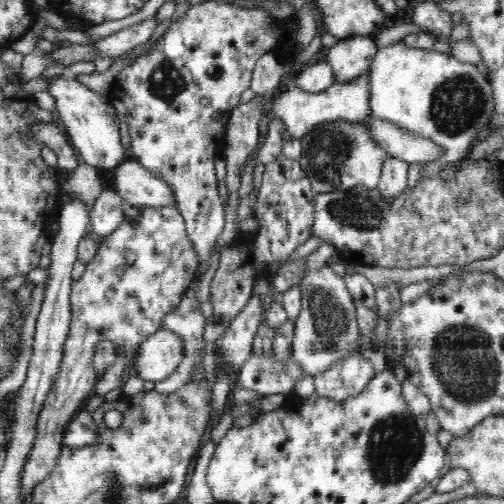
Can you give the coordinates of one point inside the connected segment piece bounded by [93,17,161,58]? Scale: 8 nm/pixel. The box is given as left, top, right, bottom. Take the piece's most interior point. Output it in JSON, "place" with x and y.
{"place":[129,38]}

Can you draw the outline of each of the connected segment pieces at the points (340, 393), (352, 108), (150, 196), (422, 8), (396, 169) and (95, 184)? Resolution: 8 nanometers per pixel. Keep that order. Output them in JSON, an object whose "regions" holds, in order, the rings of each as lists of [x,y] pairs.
{"regions":[[[[354,352],[335,362],[323,373],[313,374],[315,392],[334,401],[345,401],[368,386],[375,375],[370,359]]],[[[367,73],[353,81],[336,81],[330,88],[318,93],[310,93],[298,87],[293,90],[282,88],[272,104],[272,120],[282,120],[289,138],[301,139],[320,123],[334,120],[361,122],[371,115],[370,94]]],[[[130,156],[120,166],[116,166],[114,189],[123,200],[135,207],[177,208],[170,184]]],[[[433,1],[422,2],[416,6],[412,21],[419,27],[438,33],[441,36],[450,38],[454,24],[452,24],[452,14],[441,10]]],[[[388,156],[382,164],[380,182],[377,189],[384,200],[394,200],[406,188],[408,163],[394,156]]],[[[80,162],[69,175],[68,182],[61,185],[61,192],[77,196],[86,203],[88,210],[91,210],[94,200],[102,194],[103,190],[97,169]]]]}

